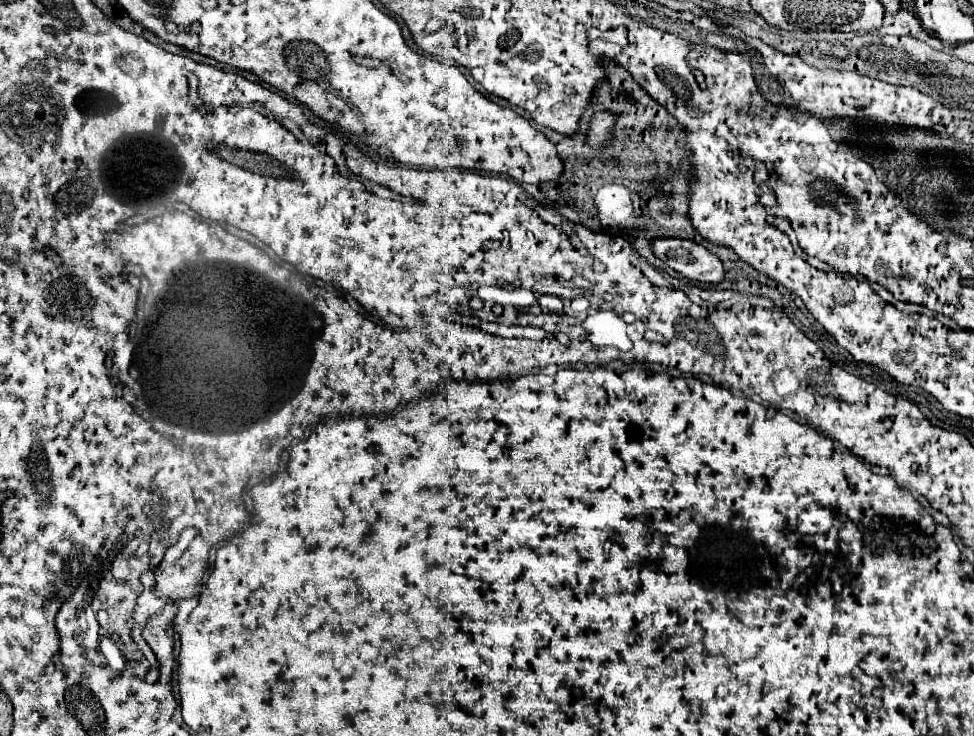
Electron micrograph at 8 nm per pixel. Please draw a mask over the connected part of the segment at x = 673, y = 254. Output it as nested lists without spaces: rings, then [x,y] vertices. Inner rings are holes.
[[[659,237],[651,241],[651,251],[667,267],[683,277],[699,283],[717,285],[723,281],[725,269],[717,255],[707,251],[701,243],[679,237]]]

